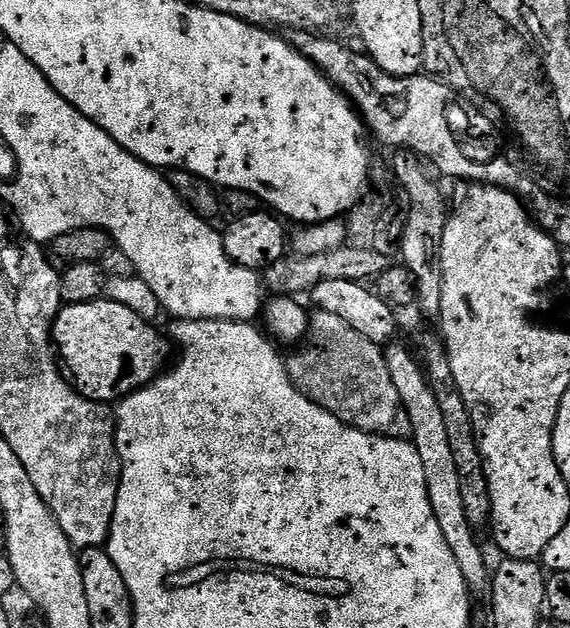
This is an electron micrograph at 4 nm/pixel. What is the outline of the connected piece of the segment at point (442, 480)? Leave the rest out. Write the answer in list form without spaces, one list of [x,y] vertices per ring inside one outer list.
[[[395,342],[386,349],[385,355],[389,370],[393,374],[393,386],[397,386],[397,394],[401,394],[401,402],[409,414],[411,436],[417,454],[421,454],[421,466],[425,466],[425,486],[429,490],[429,506],[433,506],[437,526],[441,526],[441,534],[445,534],[445,542],[449,542],[449,550],[453,550],[457,566],[461,566],[461,574],[468,589],[475,594],[488,591],[491,588],[493,572],[490,567],[487,569],[487,560],[475,541],[476,529],[472,528],[469,518],[465,518],[461,481],[453,459],[453,450],[449,447],[449,433],[445,431],[445,414],[441,406],[437,406],[437,398],[433,394],[426,371],[416,357],[416,361],[411,357],[409,349],[402,348],[399,342]]]

